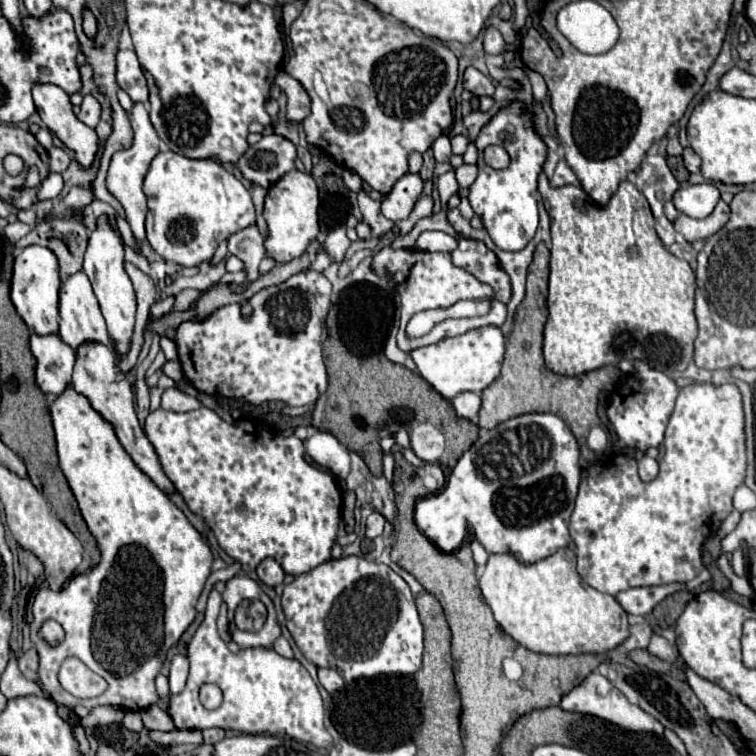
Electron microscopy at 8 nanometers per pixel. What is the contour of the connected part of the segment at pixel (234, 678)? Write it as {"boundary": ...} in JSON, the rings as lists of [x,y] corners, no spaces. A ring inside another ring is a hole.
{"boundary":[[[211,590],[209,600],[207,600],[207,610],[205,610],[205,620],[197,628],[195,636],[191,638],[187,646],[187,658],[189,658],[189,678],[187,686],[181,694],[169,694],[169,716],[175,724],[175,728],[231,728],[237,732],[245,734],[273,734],[273,736],[289,736],[293,740],[301,742],[311,742],[317,748],[331,748],[331,734],[323,726],[323,702],[319,696],[319,690],[315,682],[311,680],[309,672],[297,662],[297,660],[287,660],[281,658],[275,650],[265,650],[265,648],[249,648],[241,650],[239,654],[229,652],[227,644],[219,638],[217,634],[217,616],[219,616],[219,606],[221,606],[221,594],[217,590]],[[203,684],[217,684],[223,690],[223,704],[217,710],[207,710],[199,702],[199,688]]]}

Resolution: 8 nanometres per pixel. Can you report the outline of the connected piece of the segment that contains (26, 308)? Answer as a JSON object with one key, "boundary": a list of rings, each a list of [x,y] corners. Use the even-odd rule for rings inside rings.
{"boundary":[[[27,246],[17,254],[11,280],[11,300],[23,322],[39,336],[59,334],[59,286],[59,264],[49,248]]]}

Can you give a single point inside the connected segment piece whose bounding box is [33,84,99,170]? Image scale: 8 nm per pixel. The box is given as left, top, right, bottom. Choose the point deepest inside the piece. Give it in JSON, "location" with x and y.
{"location":[53,105]}

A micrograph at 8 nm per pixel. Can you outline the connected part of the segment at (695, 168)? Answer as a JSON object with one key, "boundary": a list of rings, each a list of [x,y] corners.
{"boundary":[[[685,148],[685,150],[683,150],[683,162],[685,162],[685,168],[687,168],[691,174],[699,174],[701,158],[699,158],[691,148]]]}

